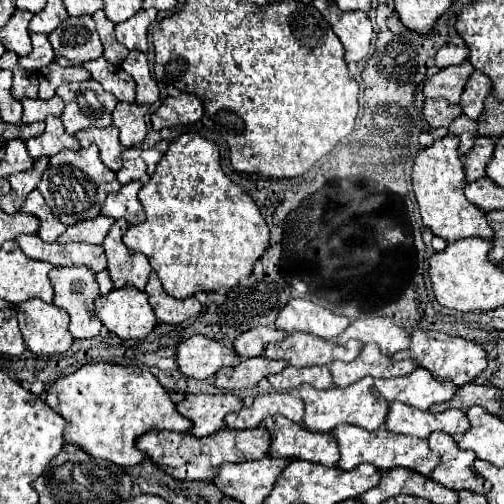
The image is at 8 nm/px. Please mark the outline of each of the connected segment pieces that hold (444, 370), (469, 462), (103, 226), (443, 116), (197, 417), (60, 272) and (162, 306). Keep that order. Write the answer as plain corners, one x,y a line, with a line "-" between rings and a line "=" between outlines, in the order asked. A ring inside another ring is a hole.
417,330
417,332
411,334
411,346
407,350
397,352
391,358
393,360
411,358
419,366
431,370
431,374
437,376
439,380
453,380
457,386
463,386
463,384
475,380
487,368
487,358
489,356
487,356
487,352
483,350
483,346
477,340
457,338
457,336
443,334
443,332
423,332
423,330
=
433,432
427,442
441,454
441,464
431,472
433,480
455,490
467,488
481,494
487,494
491,490
491,484
487,484
487,480
479,480
479,476
475,476
473,472
475,454
461,450
455,444
455,438
443,432
=
97,216
91,220
81,220
73,226
69,226
61,236
59,236
59,244
67,244
67,242
87,242
87,244
103,244
107,232
113,226
113,218
107,216
=
429,98
423,104
423,114
431,128
439,128
439,126
449,126
457,116
463,114
463,110
459,110
457,104
447,104
447,100
=
231,392
219,394
187,394
183,402
177,404
177,410
193,420
193,436
211,436
215,430
225,426
225,416
239,412
243,400
=
81,266
53,268
49,272
49,280
55,288
53,304
65,308
71,316
69,328
77,328
75,308
93,308
93,300
99,296
95,274
89,268
81,268
=
151,274
149,282
145,286
145,292
149,294
149,304
153,306
157,320
165,322
165,324
179,324
191,316
197,316
203,308
195,296
185,298
185,300
177,300
173,296
169,296
163,290
163,284
155,274

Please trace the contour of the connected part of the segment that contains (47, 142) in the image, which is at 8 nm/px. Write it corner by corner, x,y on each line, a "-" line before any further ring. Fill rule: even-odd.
47,116
45,118
45,132
37,138
29,138
25,144
27,144
27,152
31,158
39,158
39,156
53,156
65,148
71,148
71,150
79,150
81,144
75,140
75,136
67,134
63,124
61,124
61,118
57,116

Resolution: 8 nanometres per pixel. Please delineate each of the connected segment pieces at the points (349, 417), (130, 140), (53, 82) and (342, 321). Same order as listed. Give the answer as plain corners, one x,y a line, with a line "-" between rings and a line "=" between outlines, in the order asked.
365,376
347,388
331,388
331,390
317,390
317,388
311,388
311,384
303,384
299,388
299,396
305,402
303,426
309,428
311,432
329,432
341,422
361,426
365,430
379,430
383,426
383,420
387,420
389,402
379,400
379,396
375,396
371,376
=
119,102
113,110
113,124
119,128
121,146
131,148
143,144
147,136
147,126
145,126
145,112
139,104
=
51,62
49,66
39,70
39,98
41,100
49,100
49,98
55,96
55,90
61,84
81,82
81,80
87,80
87,78
91,78
91,74
83,66
63,68
63,66
=
293,298
279,312
275,326
285,332
309,332
325,340
337,338
347,326
351,318
343,314
335,314
325,306
319,306
305,298

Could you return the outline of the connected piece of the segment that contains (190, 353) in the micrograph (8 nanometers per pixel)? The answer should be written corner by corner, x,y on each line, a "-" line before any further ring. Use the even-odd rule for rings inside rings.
191,336
177,346
179,370
191,378
211,378
223,366
241,364
241,356
207,336

